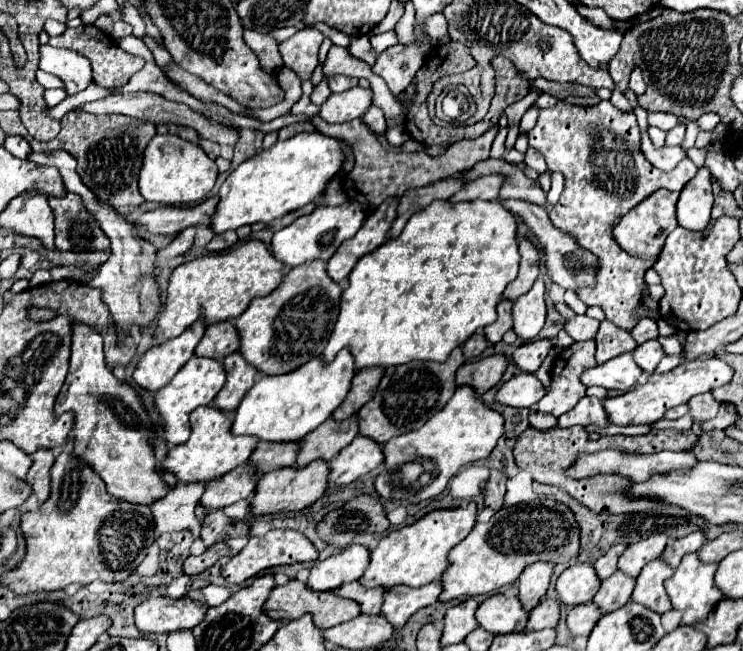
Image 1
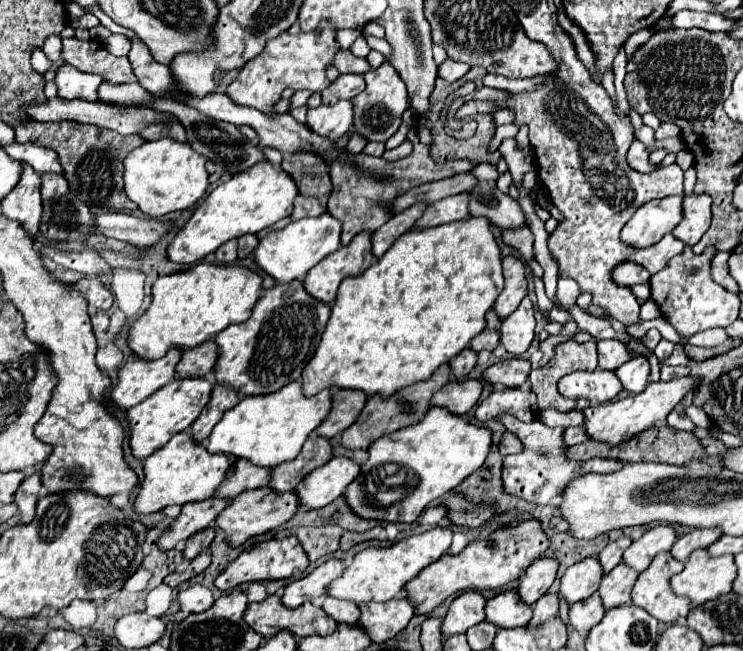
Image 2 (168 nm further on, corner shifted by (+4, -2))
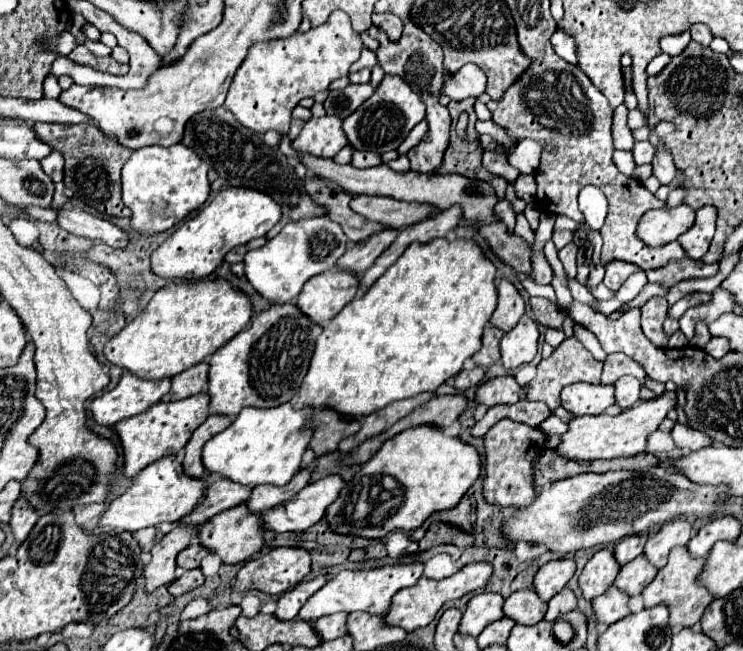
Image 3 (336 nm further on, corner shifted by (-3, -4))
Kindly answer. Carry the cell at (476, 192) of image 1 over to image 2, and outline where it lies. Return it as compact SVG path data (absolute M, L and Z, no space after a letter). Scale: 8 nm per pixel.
M458 193L452 197L440 199L424 211L422 219L416 221L416 227L436 227L440 223L466 219L468 217L468 203L470 203L468 193Z

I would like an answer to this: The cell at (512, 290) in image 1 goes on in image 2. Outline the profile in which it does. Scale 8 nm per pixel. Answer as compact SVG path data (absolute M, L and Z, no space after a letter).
M508 255L502 261L504 267L504 291L500 293L500 297L494 303L494 311L504 319L508 317L518 305L520 301L526 297L528 293L528 281L526 281L526 265L522 259Z

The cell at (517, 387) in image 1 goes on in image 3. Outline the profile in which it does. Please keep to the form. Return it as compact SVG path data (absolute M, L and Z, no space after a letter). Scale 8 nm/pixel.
M519 401L515 405L499 405L499 407L491 407L485 417L481 421L477 421L471 429L473 437L483 437L499 419L511 419L515 423L525 423L529 427L539 427L539 423L543 423L547 417L551 415L549 407L545 403L539 401Z

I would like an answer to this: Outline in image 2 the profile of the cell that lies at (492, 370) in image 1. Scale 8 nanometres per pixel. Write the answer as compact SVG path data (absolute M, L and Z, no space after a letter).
M452 379L444 389L432 397L434 407L446 407L456 415L468 413L480 399L482 381L478 379Z

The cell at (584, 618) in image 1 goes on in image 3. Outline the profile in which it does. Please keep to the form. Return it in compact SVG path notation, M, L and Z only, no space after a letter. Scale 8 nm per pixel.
M609 587L609 591L605 591L597 599L593 599L593 611L597 615L597 621L611 625L611 623L627 617L631 613L627 603L629 603L629 595L625 591Z

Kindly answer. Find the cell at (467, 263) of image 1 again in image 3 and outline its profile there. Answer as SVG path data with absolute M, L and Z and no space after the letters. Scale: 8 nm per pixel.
M435 239L427 245L409 245L401 259L371 285L367 295L355 297L323 327L295 407L327 407L343 417L365 417L393 401L425 391L435 393L441 383L463 369L465 359L481 349L483 329L497 303L493 279L495 265L471 239Z

